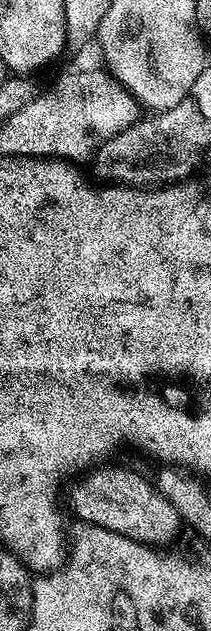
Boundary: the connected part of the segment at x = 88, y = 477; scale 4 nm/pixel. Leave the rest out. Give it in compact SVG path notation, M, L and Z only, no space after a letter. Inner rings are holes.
M97 467L89 471L69 491L69 507L85 525L111 529L123 537L131 537L140 543L165 545L182 526L175 505L157 492L137 471L129 467Z

